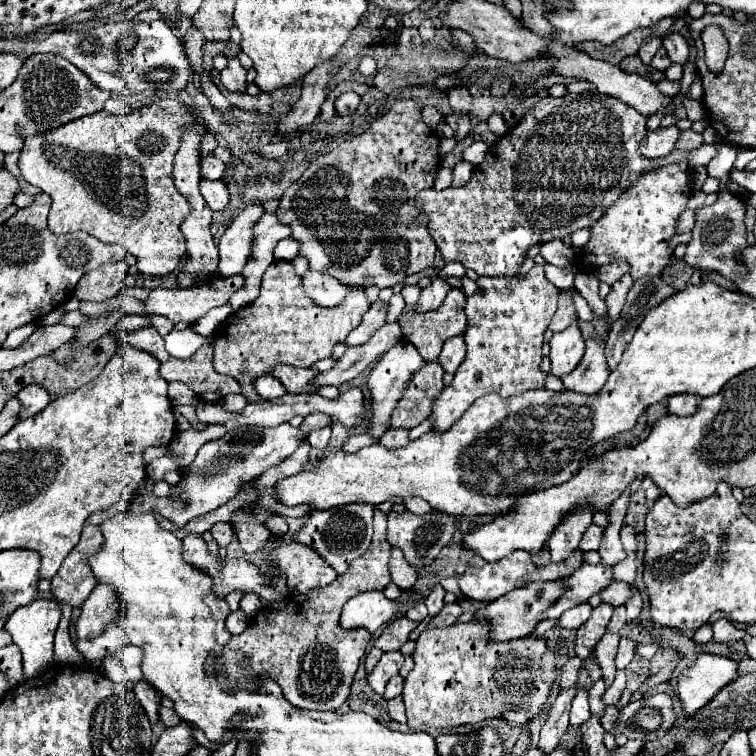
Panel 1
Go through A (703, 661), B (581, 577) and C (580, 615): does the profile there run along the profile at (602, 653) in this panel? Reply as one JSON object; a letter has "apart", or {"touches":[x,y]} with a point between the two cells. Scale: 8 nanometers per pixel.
{"A":"apart","B":"apart","C":"apart"}

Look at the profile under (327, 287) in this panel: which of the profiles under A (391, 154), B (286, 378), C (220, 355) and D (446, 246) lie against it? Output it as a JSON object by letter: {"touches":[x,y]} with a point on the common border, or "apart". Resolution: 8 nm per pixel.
{"A":{"touches":[332,276]},"B":"apart","C":{"touches":[315,301]},"D":"apart"}

